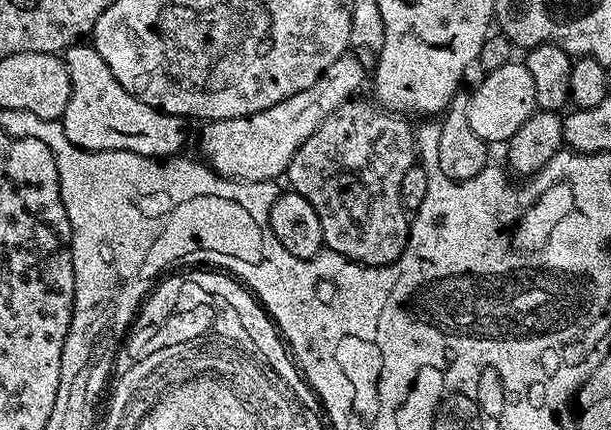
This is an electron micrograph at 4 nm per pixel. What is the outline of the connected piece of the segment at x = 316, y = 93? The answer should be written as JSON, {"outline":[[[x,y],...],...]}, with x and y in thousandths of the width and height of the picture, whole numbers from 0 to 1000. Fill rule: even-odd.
{"outline":[[[578,121],[555,130],[555,140],[548,140],[548,149],[542,149],[542,158],[535,158],[535,167],[529,167],[529,177],[522,177],[522,186],[509,195],[509,205],[496,214],[483,214],[483,223],[470,223],[470,233],[457,233],[457,242],[444,242],[444,251],[430,260],[417,260],[411,270],[396,274],[367,274],[357,284],[337,281],[331,291],[336,295],[329,302],[331,360],[327,358],[327,365],[354,405],[365,405],[370,414],[385,414],[391,423],[440,428],[445,426],[445,414],[453,414],[458,405],[462,412],[471,398],[483,353],[489,353],[489,344],[502,326],[502,316],[509,316],[509,307],[516,307],[516,298],[522,298],[522,288],[529,288],[535,270],[542,270],[556,247],[571,237],[573,228],[589,212],[584,207],[596,191],[599,198],[601,163],[597,172],[596,149],[583,133],[589,135]]]}

